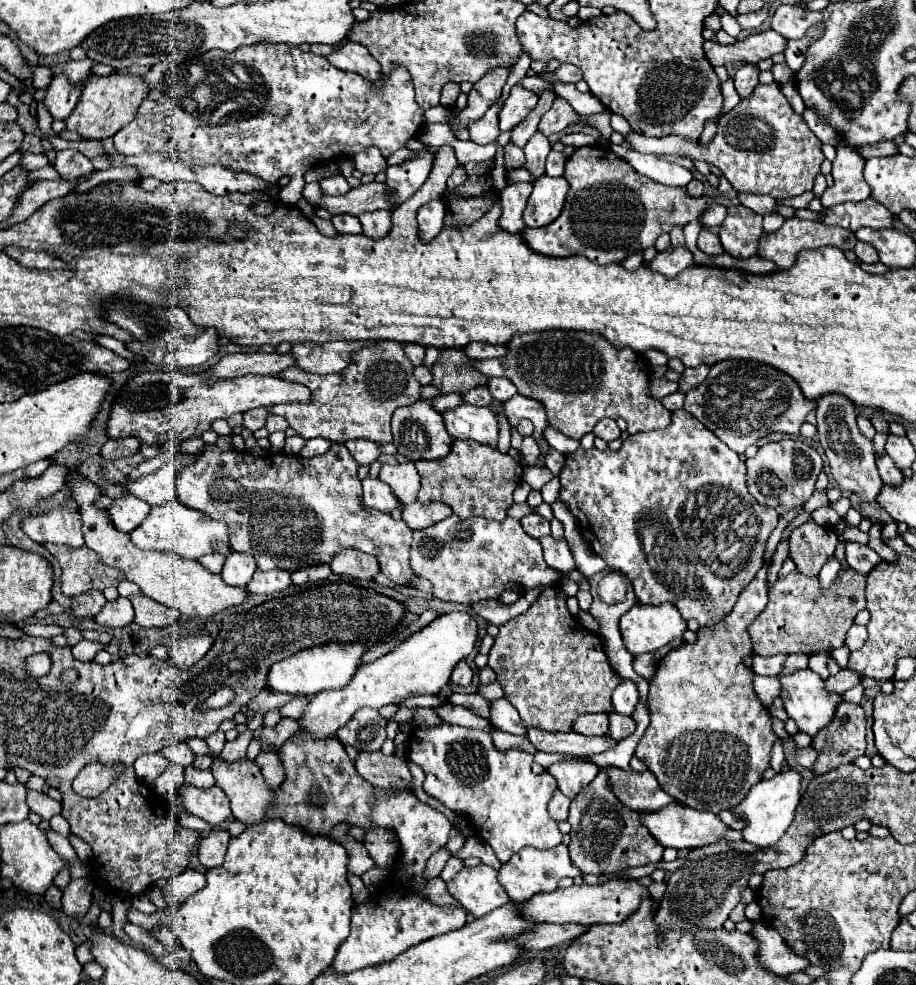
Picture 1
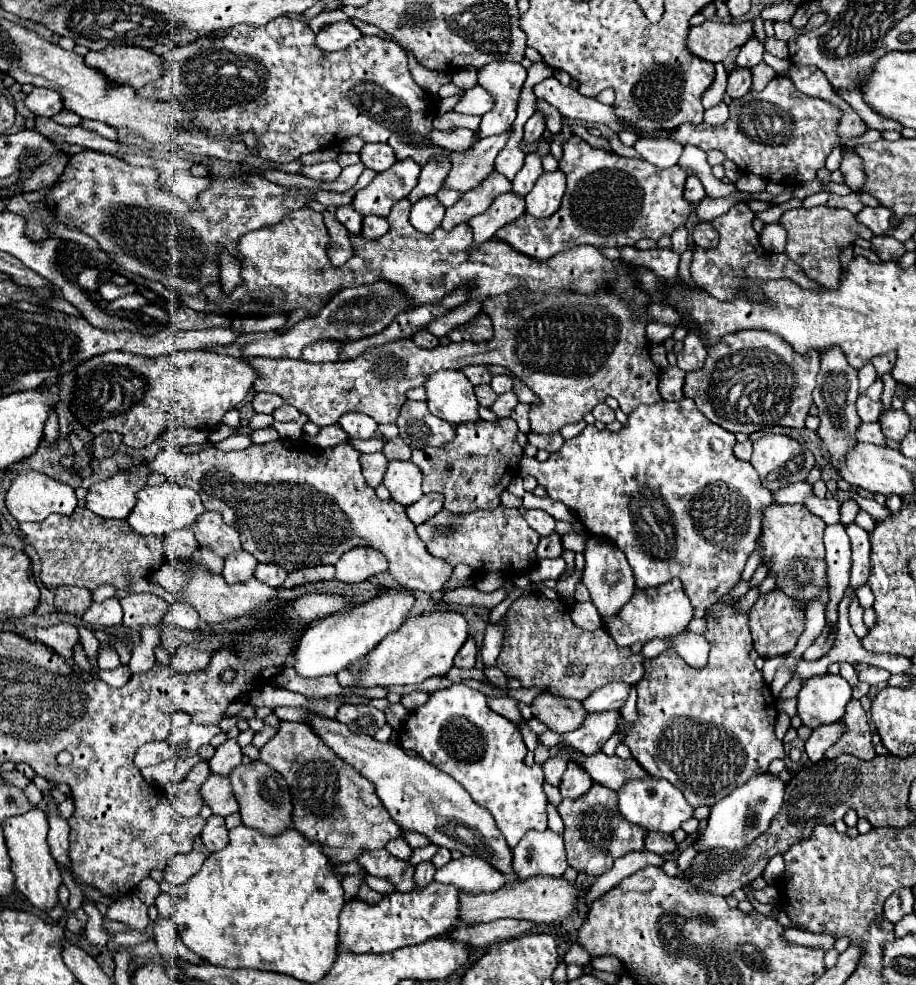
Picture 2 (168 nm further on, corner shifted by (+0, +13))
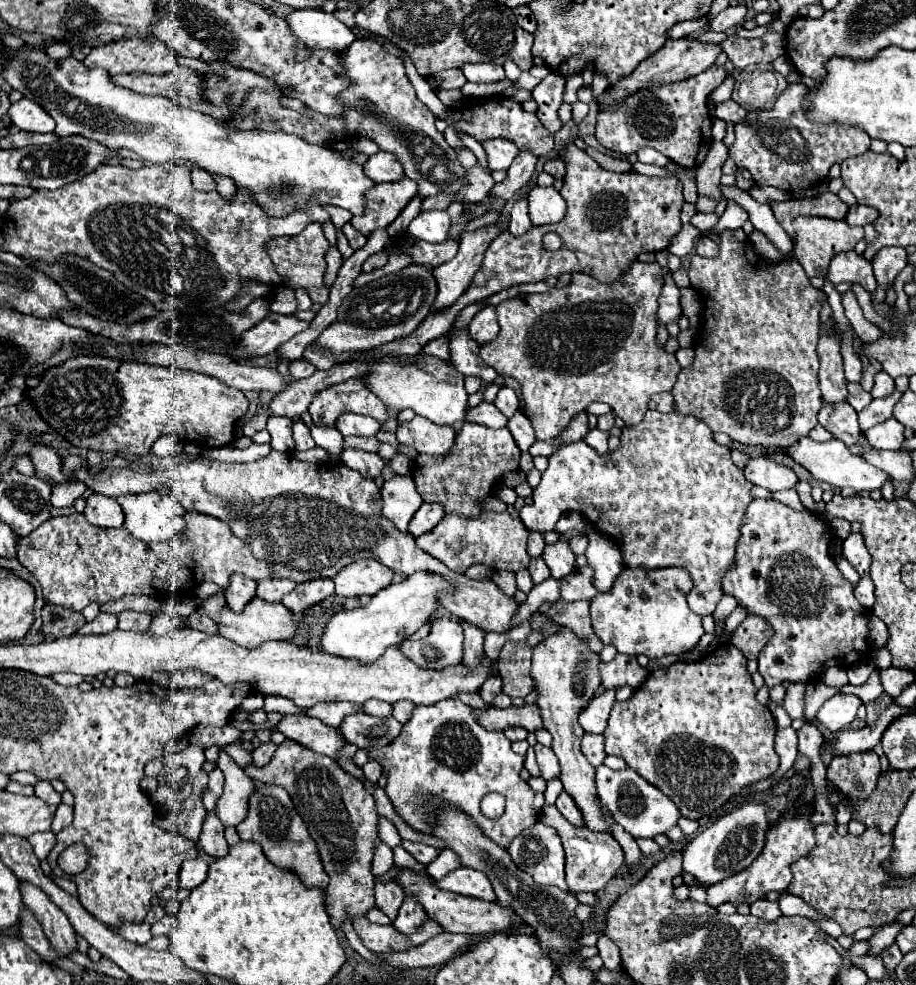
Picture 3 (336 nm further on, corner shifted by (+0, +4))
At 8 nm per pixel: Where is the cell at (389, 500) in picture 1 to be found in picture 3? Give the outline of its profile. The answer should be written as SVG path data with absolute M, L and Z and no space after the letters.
M343 450L341 452L341 462L353 470L357 470L363 478L377 478L381 476L385 462L375 454L375 452L361 452L361 450Z

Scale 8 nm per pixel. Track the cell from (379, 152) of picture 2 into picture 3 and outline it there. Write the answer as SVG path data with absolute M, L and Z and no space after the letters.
M377 152L377 154L369 156L369 160L363 164L363 170L365 170L365 176L377 184L379 182L397 182L405 176L399 160L389 152Z

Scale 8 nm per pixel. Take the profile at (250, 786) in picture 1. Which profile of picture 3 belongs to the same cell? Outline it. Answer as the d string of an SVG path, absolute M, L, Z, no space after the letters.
M265 784L265 786L257 788L255 794L249 798L247 818L237 826L237 832L239 832L241 840L257 842L271 862L275 862L281 868L293 870L303 880L305 886L319 886L323 890L325 890L325 886L329 886L329 876L325 874L325 870L321 866L315 842L309 836L301 816L295 812L293 802L283 786Z

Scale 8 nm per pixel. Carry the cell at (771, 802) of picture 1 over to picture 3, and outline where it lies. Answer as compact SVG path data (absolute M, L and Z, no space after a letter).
M745 802L743 806L717 818L709 828L705 828L685 846L683 870L693 874L703 884L717 884L751 866L751 862L761 854L765 846L767 830L767 806L763 802Z

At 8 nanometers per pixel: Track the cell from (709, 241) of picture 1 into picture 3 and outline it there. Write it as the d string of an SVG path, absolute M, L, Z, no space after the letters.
M701 236L701 238L697 240L697 244L695 244L695 252L697 252L699 256L713 258L713 256L717 256L717 252L719 252L719 244L717 244L713 238L709 238L709 236Z

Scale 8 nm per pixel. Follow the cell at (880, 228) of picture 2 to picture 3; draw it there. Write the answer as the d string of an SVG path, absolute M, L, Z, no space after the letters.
M855 204L849 208L849 214L845 218L845 222L849 226L865 226L865 224L873 224L877 220L877 210L869 208L869 206L861 206Z

